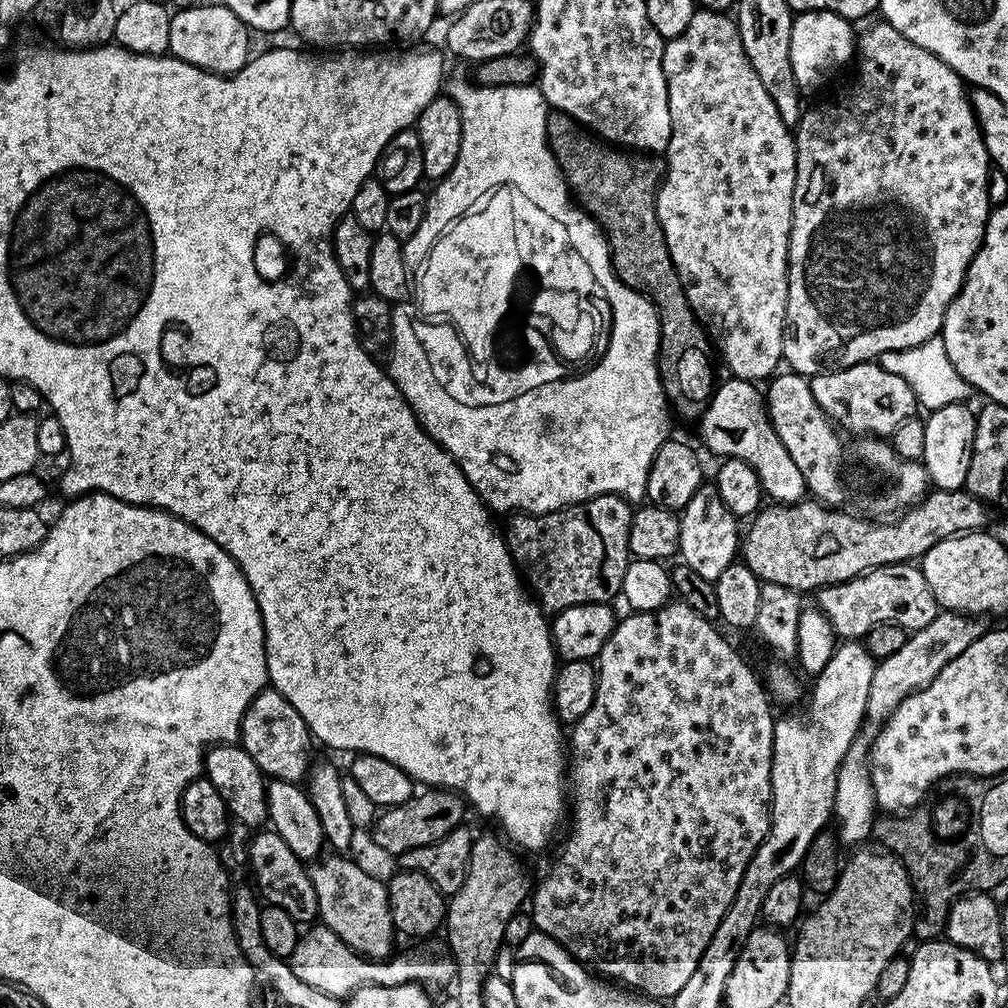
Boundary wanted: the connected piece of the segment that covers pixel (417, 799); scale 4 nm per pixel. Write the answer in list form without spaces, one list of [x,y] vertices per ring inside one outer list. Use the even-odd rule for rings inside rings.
[[[429,787],[427,790],[417,791],[408,801],[400,805],[385,807],[377,815],[370,831],[379,846],[399,858],[406,850],[430,846],[446,838],[450,830],[461,827],[465,823],[464,808],[466,812],[466,801],[460,793],[452,791],[451,788]]]

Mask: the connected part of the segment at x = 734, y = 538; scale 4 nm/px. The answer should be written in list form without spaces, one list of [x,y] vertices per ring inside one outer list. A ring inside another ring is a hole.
[[[702,484],[680,514],[678,554],[681,561],[697,571],[702,578],[715,583],[718,575],[737,557],[740,529],[738,530],[736,523],[737,517],[729,511],[715,485]]]

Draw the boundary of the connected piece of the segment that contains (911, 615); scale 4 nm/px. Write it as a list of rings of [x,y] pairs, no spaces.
[[[910,562],[884,565],[844,583],[831,584],[817,591],[817,607],[824,612],[832,628],[844,640],[858,640],[874,625],[896,623],[913,632],[928,626],[940,613],[933,592],[923,580],[923,572]]]

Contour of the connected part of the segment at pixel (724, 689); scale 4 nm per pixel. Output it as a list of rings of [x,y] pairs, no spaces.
[[[669,602],[663,604],[656,612],[628,614],[625,620],[623,617],[623,619],[617,623],[616,628],[610,634],[610,638],[606,642],[606,646],[602,646],[598,657],[594,706],[590,706],[590,710],[586,710],[586,714],[582,714],[580,721],[571,725],[570,728],[570,820],[572,816],[572,825],[568,828],[568,837],[561,842],[560,849],[556,852],[556,861],[553,862],[552,869],[545,874],[544,881],[542,881],[537,888],[535,885],[534,891],[530,896],[530,905],[532,904],[532,916],[530,915],[530,920],[534,925],[535,931],[545,932],[550,938],[557,940],[575,960],[587,966],[593,973],[599,974],[601,977],[607,978],[617,985],[627,986],[629,989],[635,990],[637,993],[643,994],[649,998],[671,998],[678,994],[678,990],[682,990],[682,986],[686,986],[687,980],[690,979],[690,974],[694,974],[694,970],[698,967],[698,958],[702,958],[702,950],[706,950],[706,946],[710,946],[710,938],[713,938],[715,930],[718,929],[718,924],[722,922],[723,916],[726,914],[727,910],[730,909],[731,903],[734,902],[735,895],[738,894],[738,886],[739,882],[742,880],[743,872],[746,870],[747,864],[752,857],[754,857],[759,844],[766,839],[768,825],[771,822],[769,801],[772,799],[771,758],[772,730],[774,723],[774,715],[772,716],[773,705],[770,703],[769,693],[766,691],[761,677],[759,680],[759,678],[752,673],[751,666],[736,653],[735,646],[732,645],[722,633],[716,632],[716,626],[713,621],[706,619],[705,616],[698,615],[689,604],[683,602]]]

